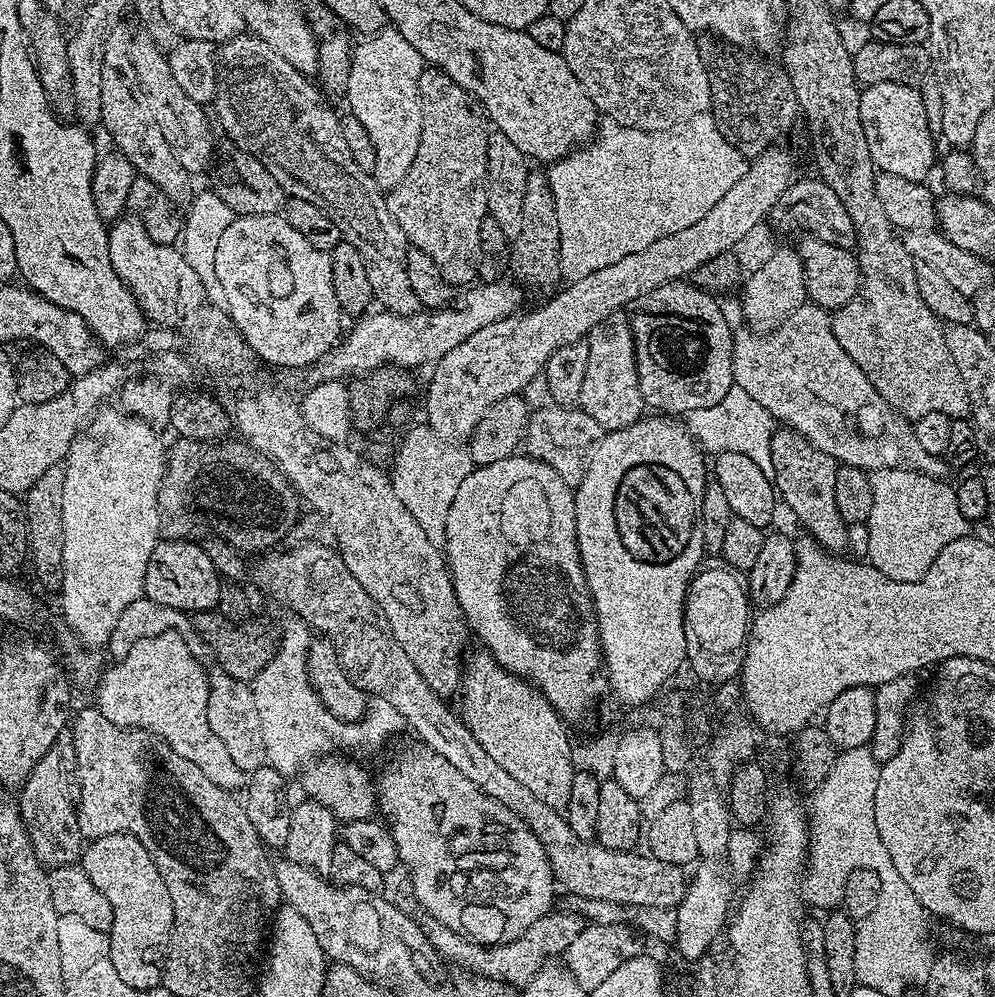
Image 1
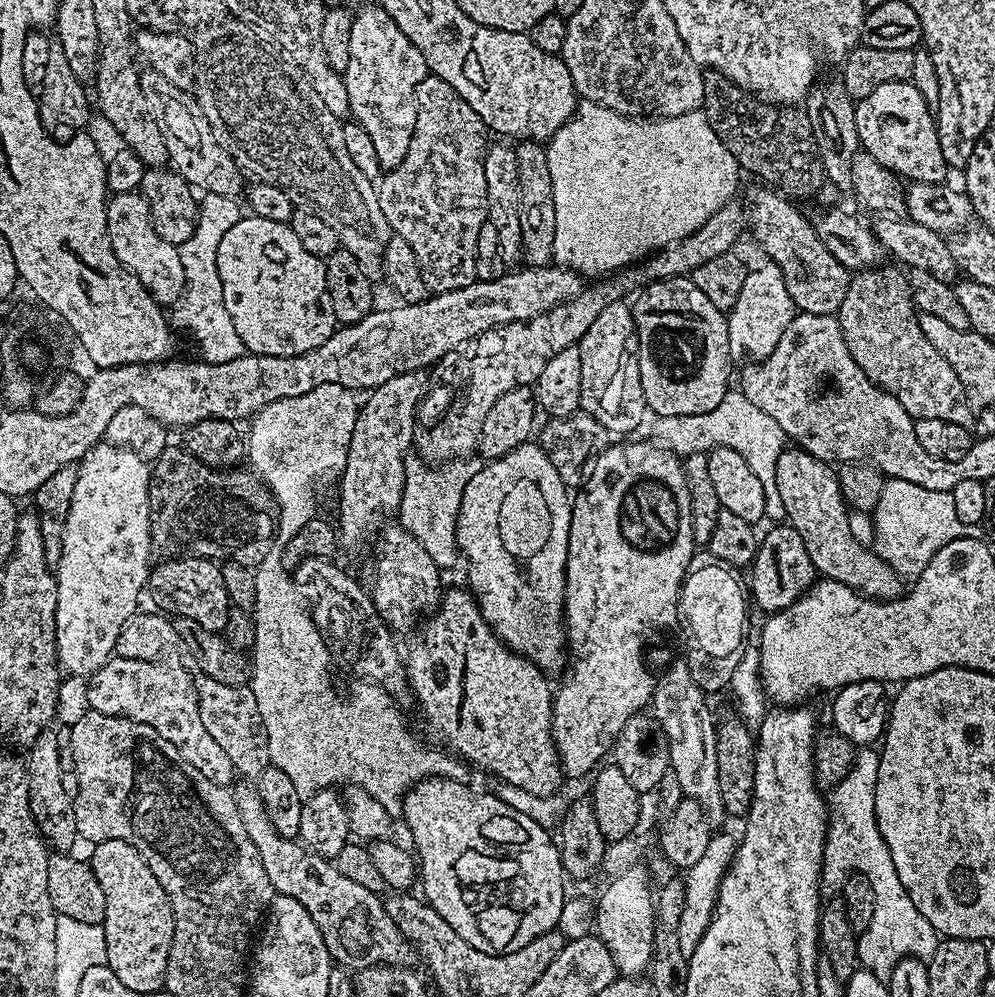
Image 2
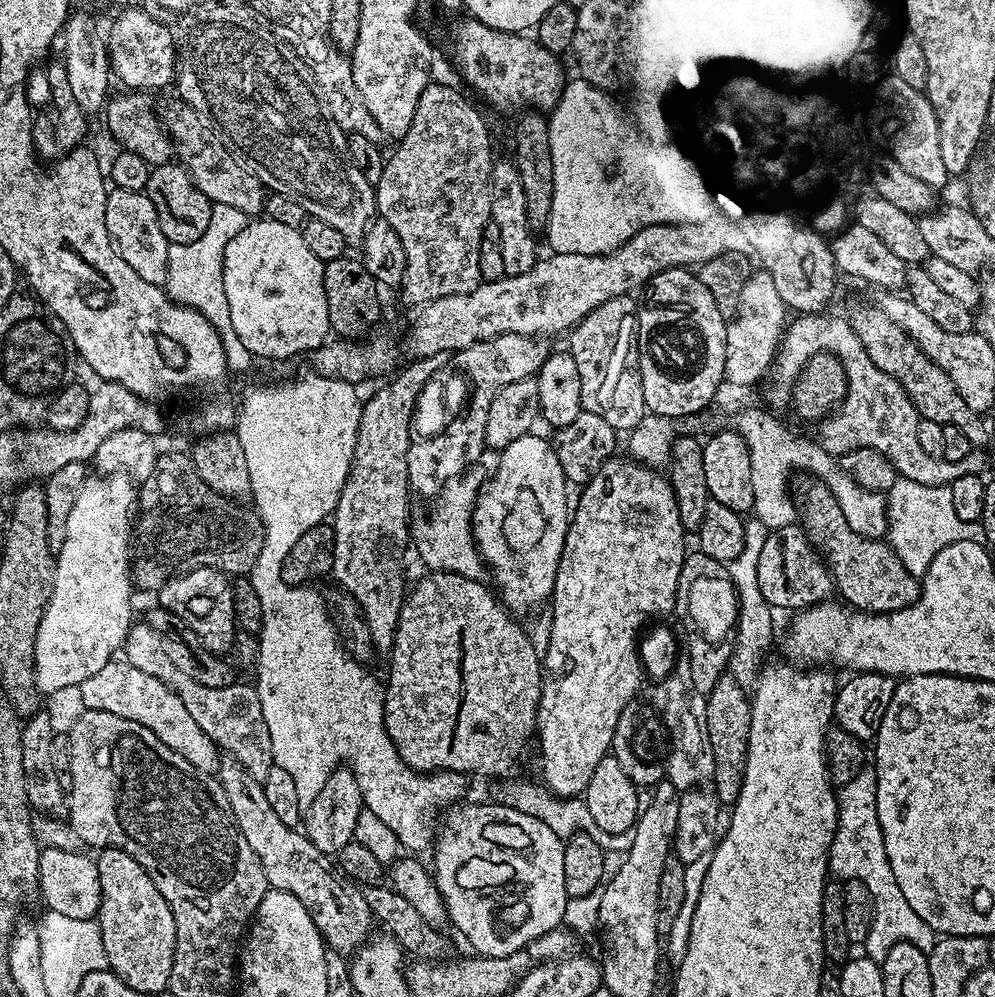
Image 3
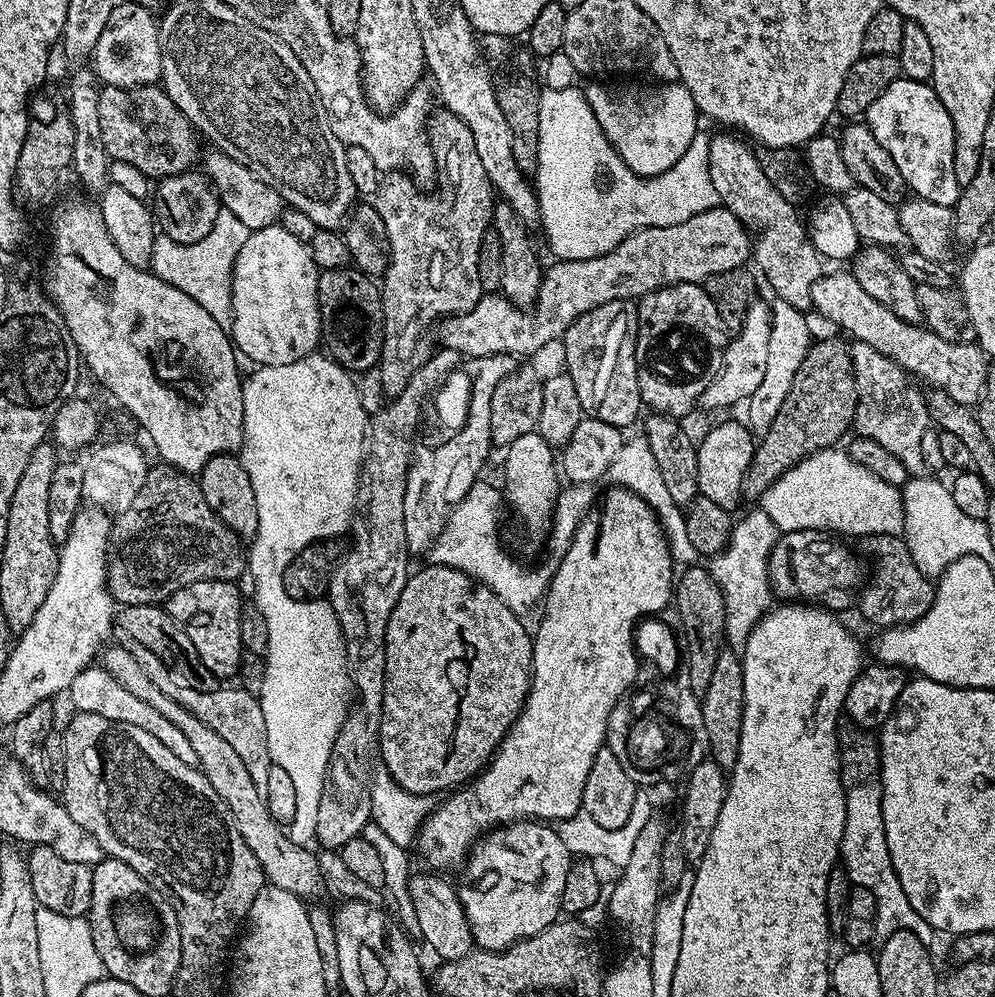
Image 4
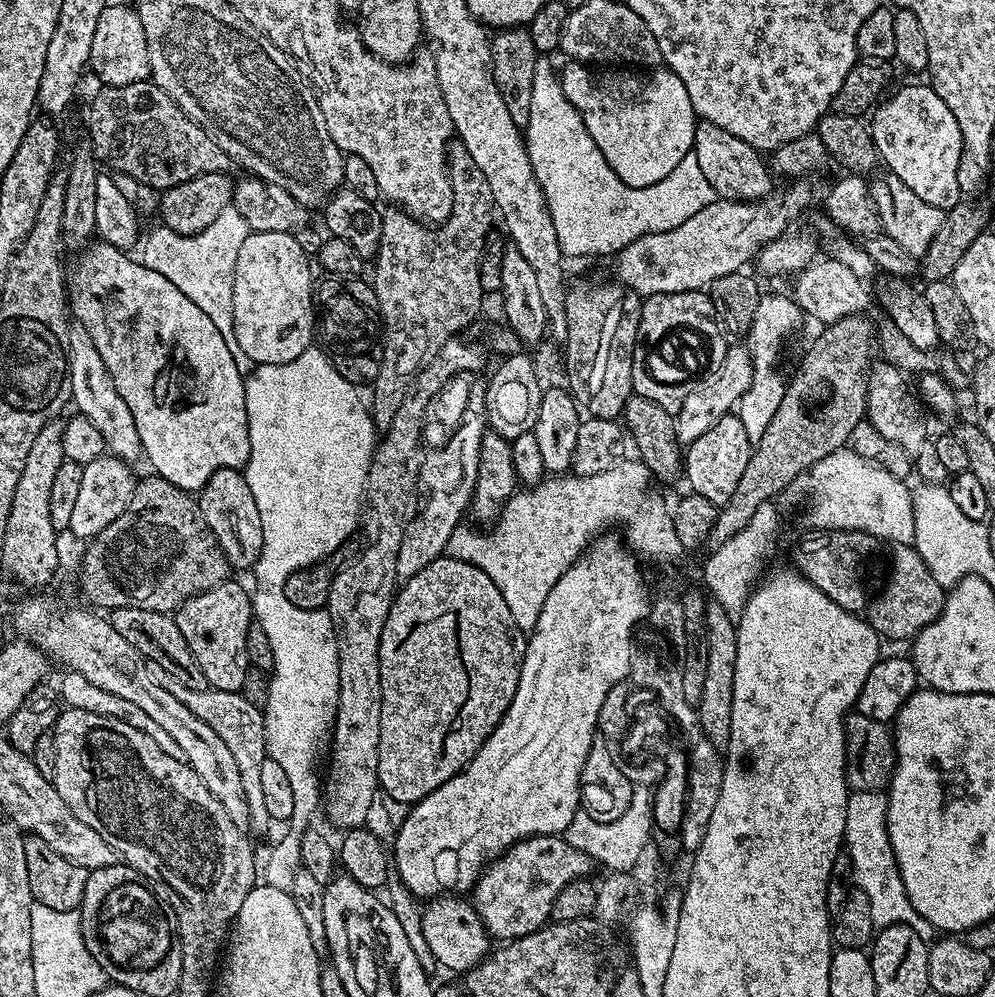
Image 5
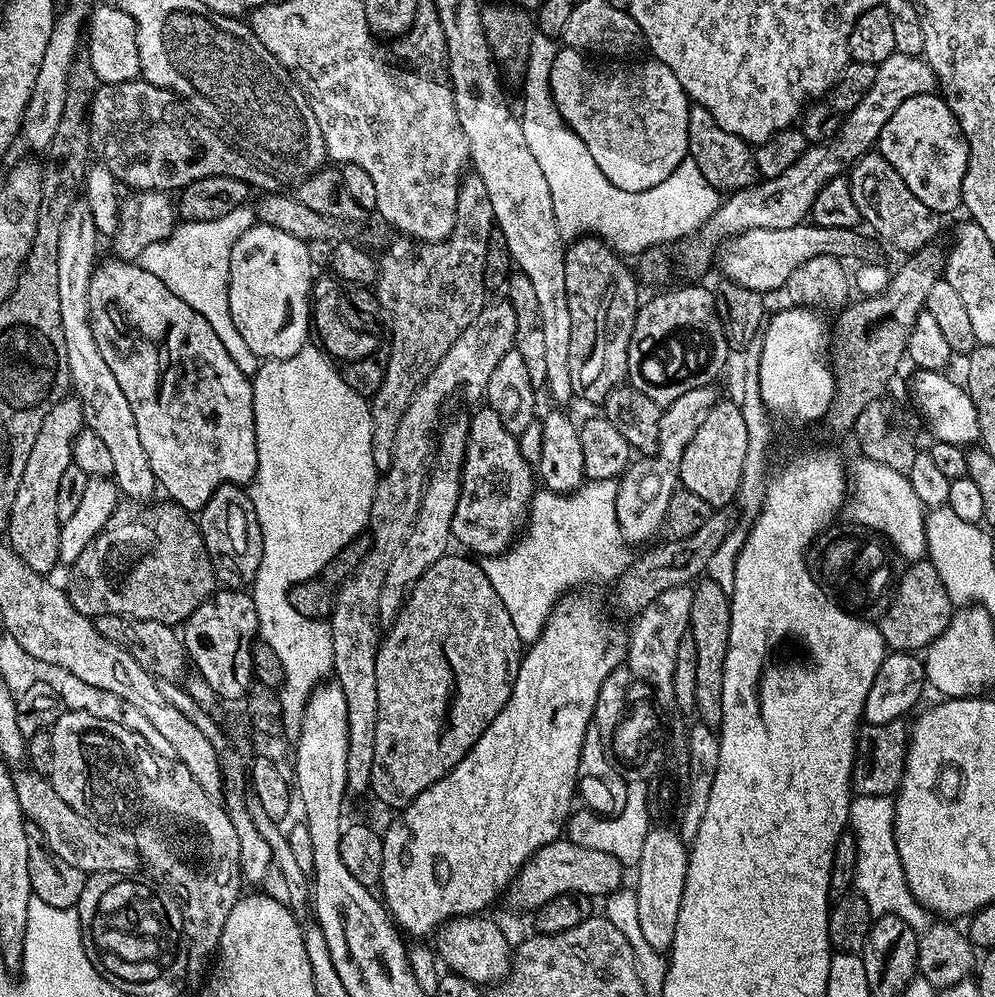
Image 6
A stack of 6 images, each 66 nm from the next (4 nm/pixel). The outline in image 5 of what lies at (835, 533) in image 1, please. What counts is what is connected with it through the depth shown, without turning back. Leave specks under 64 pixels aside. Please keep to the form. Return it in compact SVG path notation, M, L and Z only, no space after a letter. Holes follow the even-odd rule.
M892 544L890 550L892 573L889 574L884 589L881 592L879 589L871 597L866 609L866 619L877 636L885 641L908 642L938 618L938 614L944 609L946 590L936 581L934 574L930 574L930 566L922 562L912 544Z

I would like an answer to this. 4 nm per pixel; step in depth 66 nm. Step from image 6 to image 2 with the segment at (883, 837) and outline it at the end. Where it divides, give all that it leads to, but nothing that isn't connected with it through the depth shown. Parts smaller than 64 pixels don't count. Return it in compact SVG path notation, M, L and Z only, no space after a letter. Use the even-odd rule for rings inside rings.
M861 747L854 758L854 766L850 774L846 774L846 778L842 778L842 782L838 782L838 786L831 789L827 797L828 833L824 843L820 887L825 893L836 894L843 889L850 874L870 878L870 886L874 886L874 918L870 918L870 926L866 926L866 930L859 933L856 941L858 958L861 968L873 972L875 976L887 978L894 970L894 966L898 966L898 962L902 962L907 956L913 956L915 960L928 961L940 945L941 937L934 930L934 926L930 926L930 922L922 918L918 906L910 902L910 894L906 894L906 886L902 886L902 878L898 878L898 870L894 870L894 858L890 858L890 850L878 830L878 818L874 810L874 790L878 786L879 761L880 753L875 747Z

